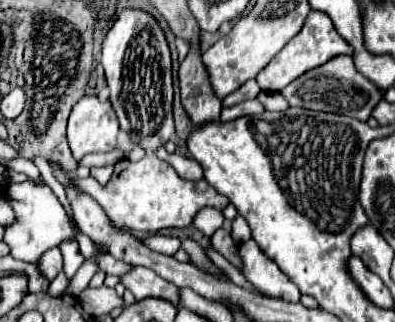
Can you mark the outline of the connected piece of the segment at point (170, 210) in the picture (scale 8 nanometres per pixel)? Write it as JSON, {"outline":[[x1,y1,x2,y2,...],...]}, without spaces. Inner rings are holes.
{"outline":[[156,154,144,156,138,162,126,158,116,162,114,174,106,186,100,186,92,176,78,178,76,186,82,192,90,194,118,228,140,232,156,232,160,228,184,228,192,224,192,218,200,208,214,206,224,210,224,206,228,204,228,198,218,194,206,180,182,180,176,170,168,162,156,158]]}

